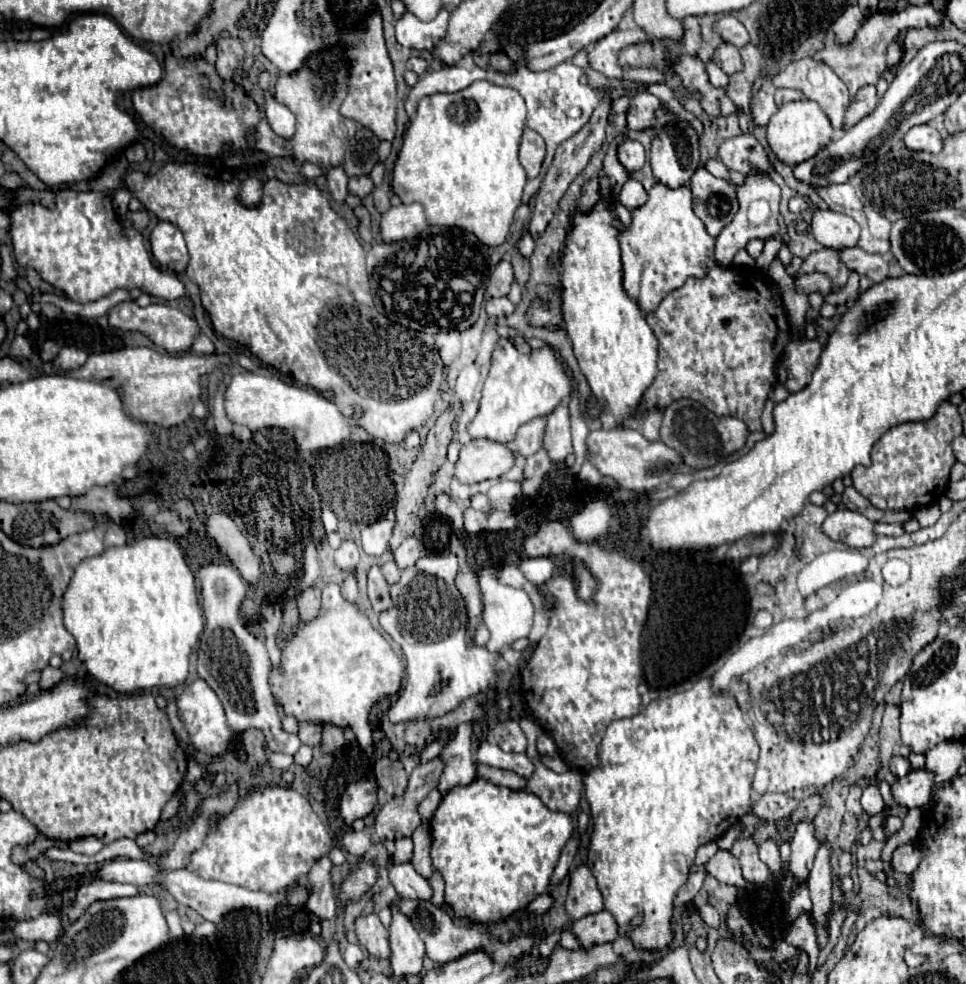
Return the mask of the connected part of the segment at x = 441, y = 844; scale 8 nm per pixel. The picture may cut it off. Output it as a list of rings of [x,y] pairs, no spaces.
[[[476,778],[468,786],[450,788],[430,822],[430,858],[434,872],[440,872],[446,884],[446,902],[454,908],[456,918],[474,922],[502,922],[522,910],[538,894],[550,886],[550,876],[558,864],[560,850],[572,836],[572,820],[564,812],[550,810],[536,794],[526,790],[510,790]]]

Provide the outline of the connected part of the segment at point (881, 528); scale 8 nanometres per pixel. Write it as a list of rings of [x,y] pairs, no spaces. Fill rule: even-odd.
[[[876,522],[874,524],[876,534],[884,536],[900,536],[904,532],[904,524],[888,524],[888,522]]]

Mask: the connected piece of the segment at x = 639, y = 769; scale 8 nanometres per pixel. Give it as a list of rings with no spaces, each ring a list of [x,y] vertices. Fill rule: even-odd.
[[[700,678],[690,690],[674,694],[670,698],[662,698],[656,700],[654,708],[646,706],[644,710],[640,710],[640,714],[632,716],[632,718],[620,718],[614,720],[608,730],[604,740],[600,742],[598,748],[598,756],[600,756],[600,766],[594,768],[592,772],[584,774],[584,788],[586,788],[586,800],[590,804],[592,810],[592,842],[590,848],[594,852],[590,852],[590,866],[592,866],[592,874],[598,880],[598,888],[604,896],[604,908],[616,918],[618,922],[618,932],[624,936],[630,936],[634,946],[638,950],[654,950],[654,948],[664,948],[670,944],[672,940],[672,910],[674,910],[674,896],[678,892],[678,888],[686,882],[688,878],[688,870],[694,864],[694,856],[698,846],[718,840],[722,834],[726,834],[734,824],[738,824],[738,820],[748,814],[750,810],[750,792],[752,792],[752,776],[756,770],[756,762],[758,762],[758,744],[754,738],[754,732],[750,730],[744,712],[738,708],[738,702],[734,696],[730,694],[722,694],[716,692],[712,688],[712,680],[710,678]],[[638,912],[644,914],[642,926],[640,928],[630,928],[630,920],[632,916],[636,916]]]

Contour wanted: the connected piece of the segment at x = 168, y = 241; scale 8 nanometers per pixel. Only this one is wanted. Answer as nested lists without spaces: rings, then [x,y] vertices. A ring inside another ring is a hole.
[[[158,222],[150,236],[152,254],[164,270],[184,272],[188,264],[188,250],[182,232],[170,222]]]

